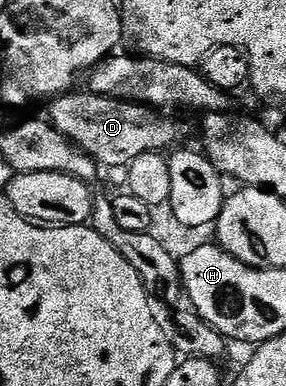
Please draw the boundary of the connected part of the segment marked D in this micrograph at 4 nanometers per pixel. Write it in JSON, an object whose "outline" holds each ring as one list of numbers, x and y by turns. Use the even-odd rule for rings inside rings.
{"outline":[[77,89,56,96,48,104,47,119,59,133,63,133,63,137,93,156,102,168,128,168,135,157,143,157,148,151,168,152,168,147,176,141,177,123,165,116,168,114,140,103,123,103,119,99,82,91]]}

